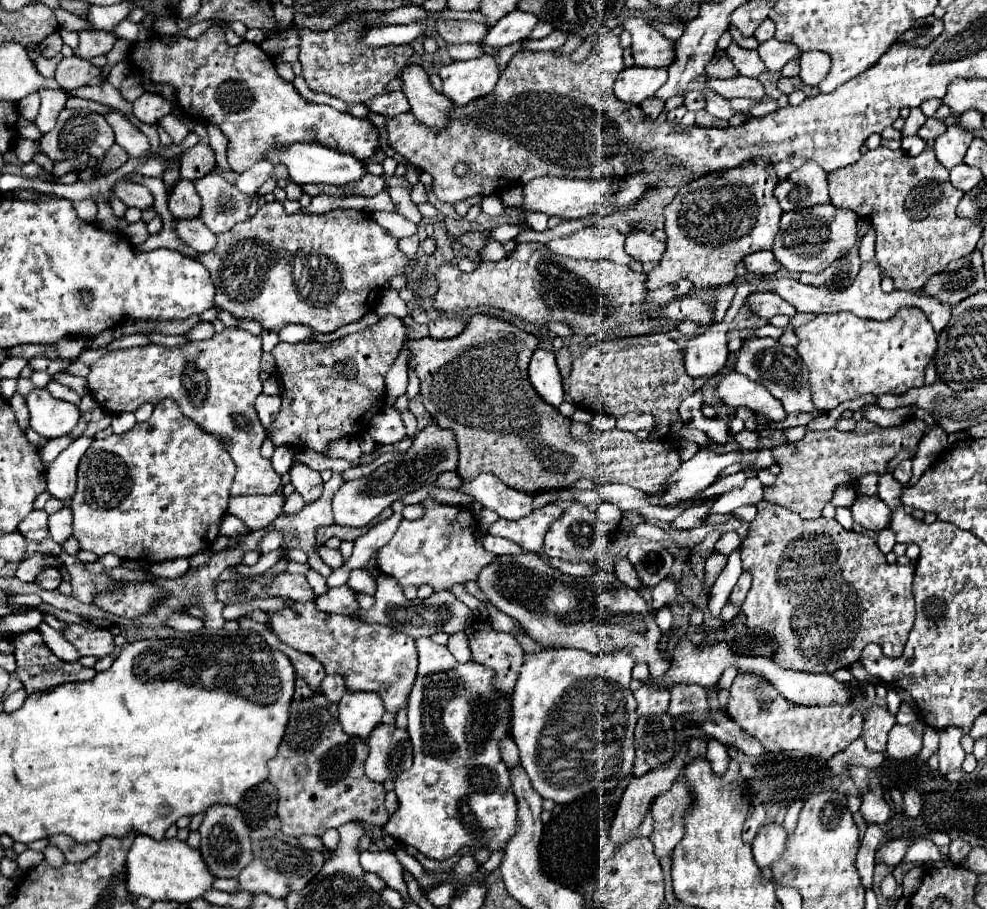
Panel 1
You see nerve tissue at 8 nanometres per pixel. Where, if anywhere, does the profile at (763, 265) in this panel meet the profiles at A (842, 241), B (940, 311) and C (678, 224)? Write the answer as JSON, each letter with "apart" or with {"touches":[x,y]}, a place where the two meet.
{"A":{"touches":[776,258]},"B":{"touches":[760,273]},"C":{"touches":[756,251]}}

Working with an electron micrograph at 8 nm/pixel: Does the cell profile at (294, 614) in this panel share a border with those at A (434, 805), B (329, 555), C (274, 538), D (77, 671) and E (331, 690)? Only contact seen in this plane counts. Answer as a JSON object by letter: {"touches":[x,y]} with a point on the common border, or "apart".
{"A":{"touches":[416,673]},"B":"apart","C":"apart","D":"apart","E":{"touches":[342,676]}}

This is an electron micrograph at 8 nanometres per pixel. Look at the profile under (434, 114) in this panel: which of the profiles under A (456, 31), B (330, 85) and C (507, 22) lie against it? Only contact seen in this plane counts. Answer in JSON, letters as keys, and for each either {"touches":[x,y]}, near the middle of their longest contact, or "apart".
{"A":"apart","B":{"touches":[401,70]},"C":"apart"}

